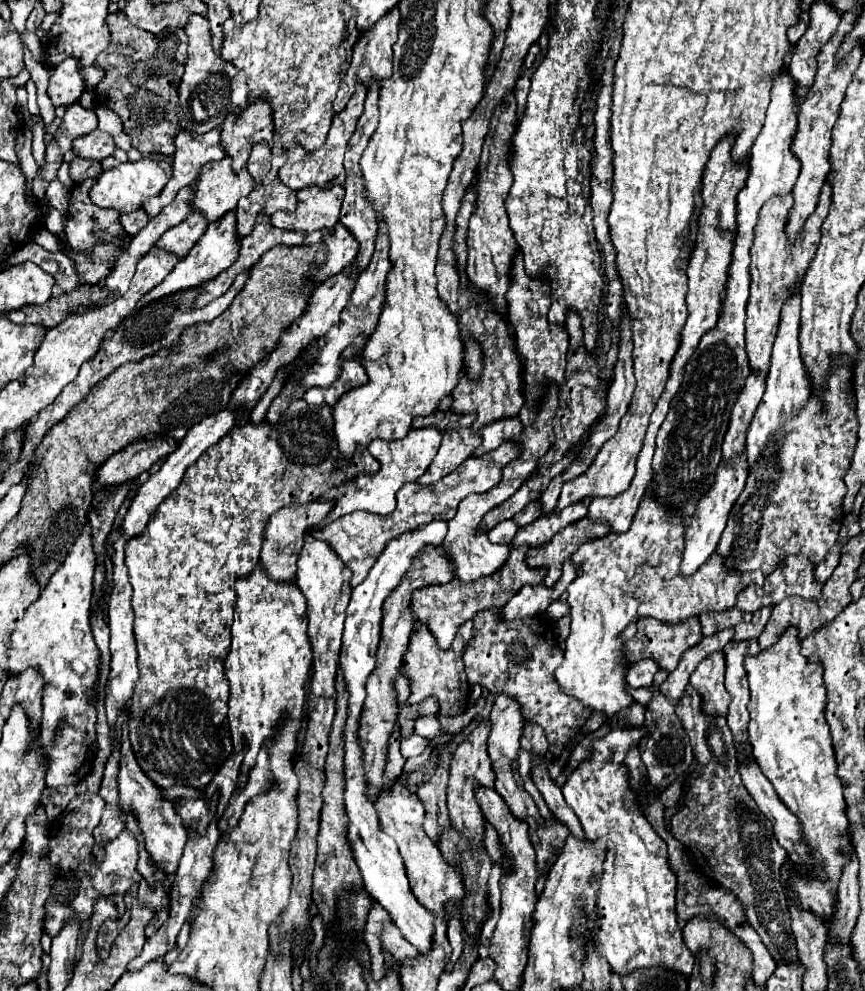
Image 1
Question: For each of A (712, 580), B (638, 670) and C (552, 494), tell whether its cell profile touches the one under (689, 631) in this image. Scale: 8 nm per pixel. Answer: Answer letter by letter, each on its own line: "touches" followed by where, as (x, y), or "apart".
A: touches (667, 622)
B: touches (649, 658)
C: apart

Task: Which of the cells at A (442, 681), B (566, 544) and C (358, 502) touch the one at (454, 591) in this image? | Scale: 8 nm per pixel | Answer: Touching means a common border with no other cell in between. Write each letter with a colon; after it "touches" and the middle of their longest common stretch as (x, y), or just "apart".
A: touches (436, 636)
B: touches (535, 567)
C: apart

